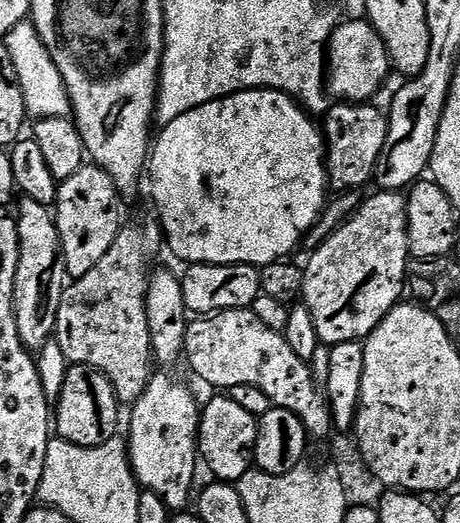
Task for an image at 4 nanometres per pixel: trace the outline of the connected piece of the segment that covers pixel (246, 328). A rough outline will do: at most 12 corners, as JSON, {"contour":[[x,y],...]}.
{"contour":[[250,309],[192,320],[183,357],[216,390],[252,385],[332,436],[312,366]]}

